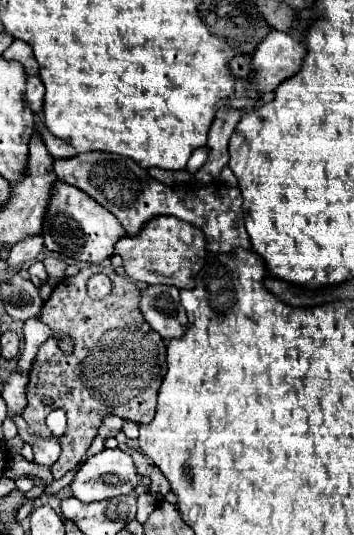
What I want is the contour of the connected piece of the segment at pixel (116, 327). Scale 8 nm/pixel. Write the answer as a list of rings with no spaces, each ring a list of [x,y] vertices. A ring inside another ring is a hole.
[[[89,265],[73,277],[63,277],[41,309],[39,319],[45,325],[57,335],[65,333],[75,339],[75,351],[71,355],[61,353],[55,339],[43,343],[35,355],[27,385],[29,405],[23,411],[23,419],[37,437],[51,437],[45,425],[45,417],[51,409],[65,409],[67,413],[67,429],[59,437],[63,451],[51,467],[53,479],[61,479],[67,471],[77,467],[97,437],[97,429],[105,415],[119,415],[139,425],[155,417],[157,393],[167,373],[167,349],[161,335],[143,319],[139,299],[141,289],[129,277],[117,275],[107,267]],[[93,273],[105,273],[111,279],[113,289],[105,299],[91,299],[87,293],[87,279]],[[45,395],[53,399],[51,407],[43,405]]]

